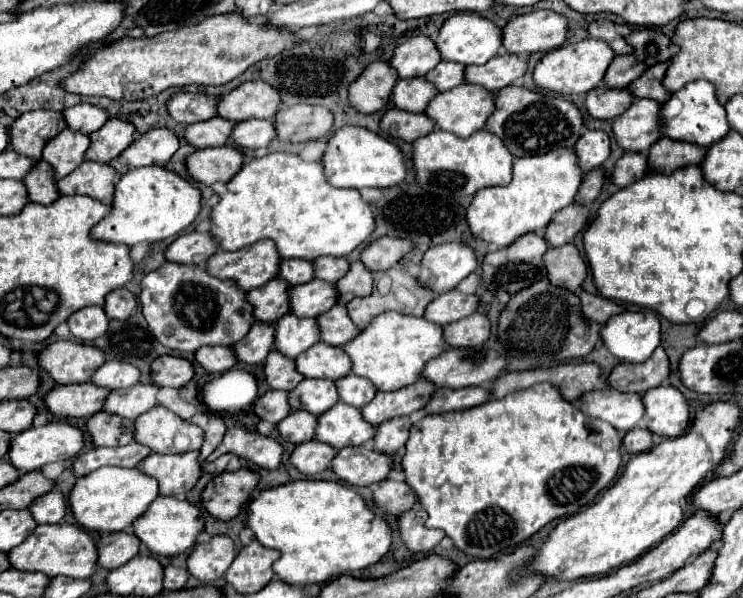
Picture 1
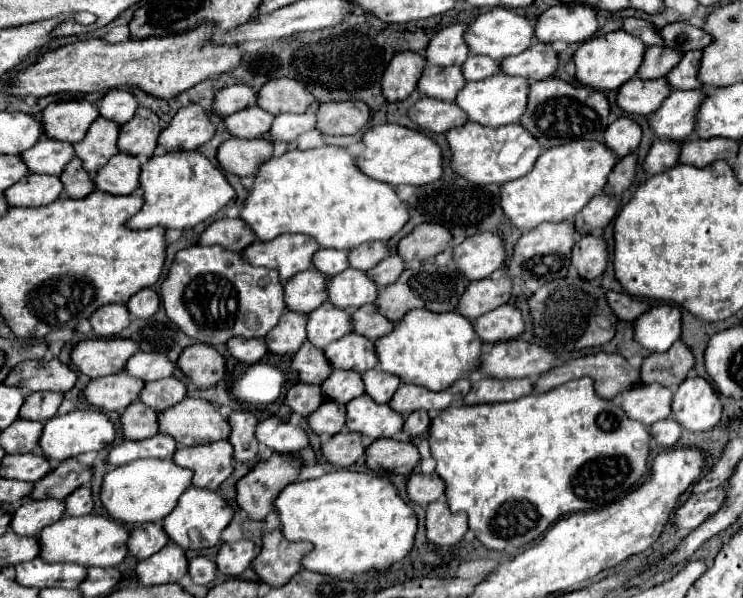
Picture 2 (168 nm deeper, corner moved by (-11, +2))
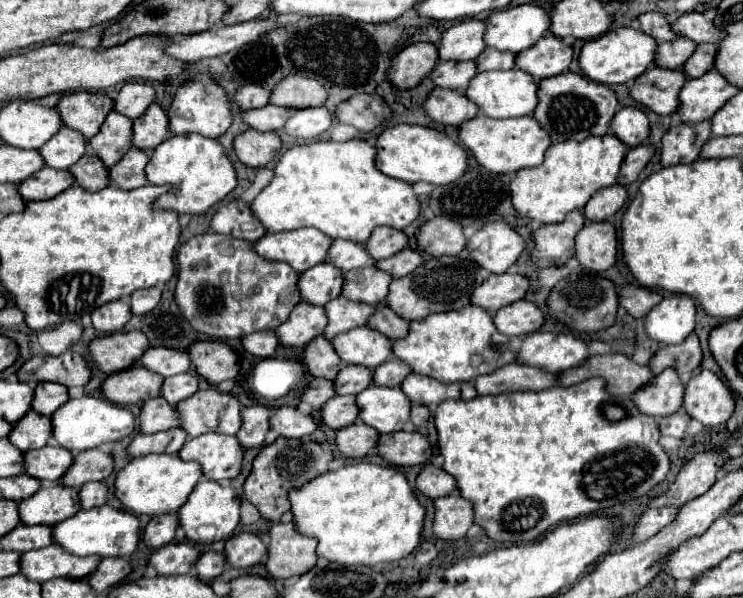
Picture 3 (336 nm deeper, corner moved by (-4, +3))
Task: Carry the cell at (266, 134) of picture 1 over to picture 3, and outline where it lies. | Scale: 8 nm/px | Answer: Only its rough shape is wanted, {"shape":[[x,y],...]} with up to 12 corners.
{"shape":[[326,108],[292,110],[284,132],[312,140],[334,124]]}

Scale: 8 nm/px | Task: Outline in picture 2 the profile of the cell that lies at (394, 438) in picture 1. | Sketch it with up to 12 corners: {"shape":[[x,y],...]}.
{"shape":[[413,411],[405,419],[403,433],[419,437],[427,433],[431,417],[427,411]]}

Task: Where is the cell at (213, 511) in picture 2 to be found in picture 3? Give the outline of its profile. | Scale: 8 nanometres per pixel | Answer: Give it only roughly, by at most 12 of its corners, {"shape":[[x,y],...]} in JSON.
{"shape":[[200,480],[176,512],[194,544],[226,540],[240,522],[234,488]]}

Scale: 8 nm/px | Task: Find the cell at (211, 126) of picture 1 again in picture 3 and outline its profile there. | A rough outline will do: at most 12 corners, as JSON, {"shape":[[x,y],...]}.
{"shape":[[264,106],[242,112],[242,122],[258,132],[278,130],[288,108]]}

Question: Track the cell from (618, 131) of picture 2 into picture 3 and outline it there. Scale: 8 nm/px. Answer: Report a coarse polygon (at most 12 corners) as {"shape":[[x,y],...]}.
{"shape":[[640,108],[614,114],[610,132],[628,148],[640,146],[650,132]]}

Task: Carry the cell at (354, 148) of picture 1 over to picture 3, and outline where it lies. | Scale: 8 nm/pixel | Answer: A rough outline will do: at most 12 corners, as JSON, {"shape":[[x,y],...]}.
{"shape":[[398,124],[376,138],[376,168],[450,184],[466,150],[446,134]]}

